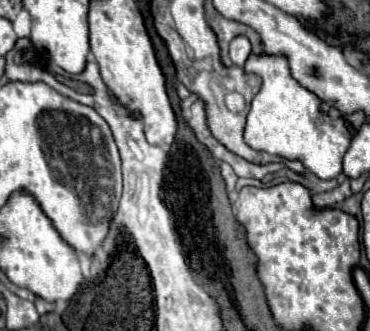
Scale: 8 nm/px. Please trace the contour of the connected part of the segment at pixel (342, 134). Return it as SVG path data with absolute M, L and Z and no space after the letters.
M250 54L244 70L262 78L262 88L250 104L244 128L246 144L274 156L300 158L304 166L322 180L336 178L342 172L342 156L352 140L352 132L344 116L334 106L300 86L290 76L288 62L282 56Z

